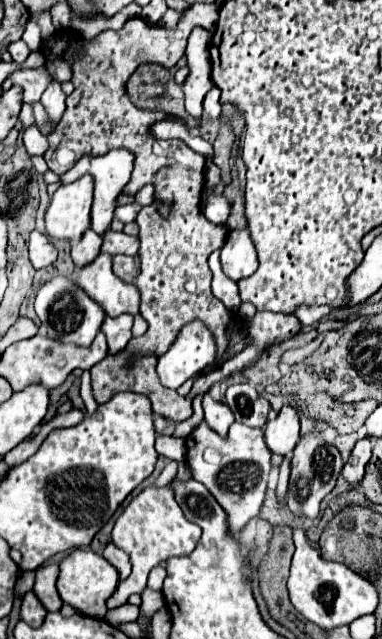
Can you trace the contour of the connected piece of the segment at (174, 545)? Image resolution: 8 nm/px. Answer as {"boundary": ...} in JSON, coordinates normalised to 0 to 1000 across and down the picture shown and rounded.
{"boundary":[[[445,757],[429,764],[382,764],[366,770],[309,808],[298,829],[293,829],[293,845],[304,854],[330,861],[346,876],[346,898],[309,914],[309,923],[277,939],[283,955],[309,951],[335,942],[340,930],[366,930],[382,917],[387,895],[414,886],[419,879],[435,879],[450,870],[482,870],[508,861],[508,854],[524,845],[524,823],[492,817],[471,798],[471,792],[455,782],[455,770],[445,767]]]}

